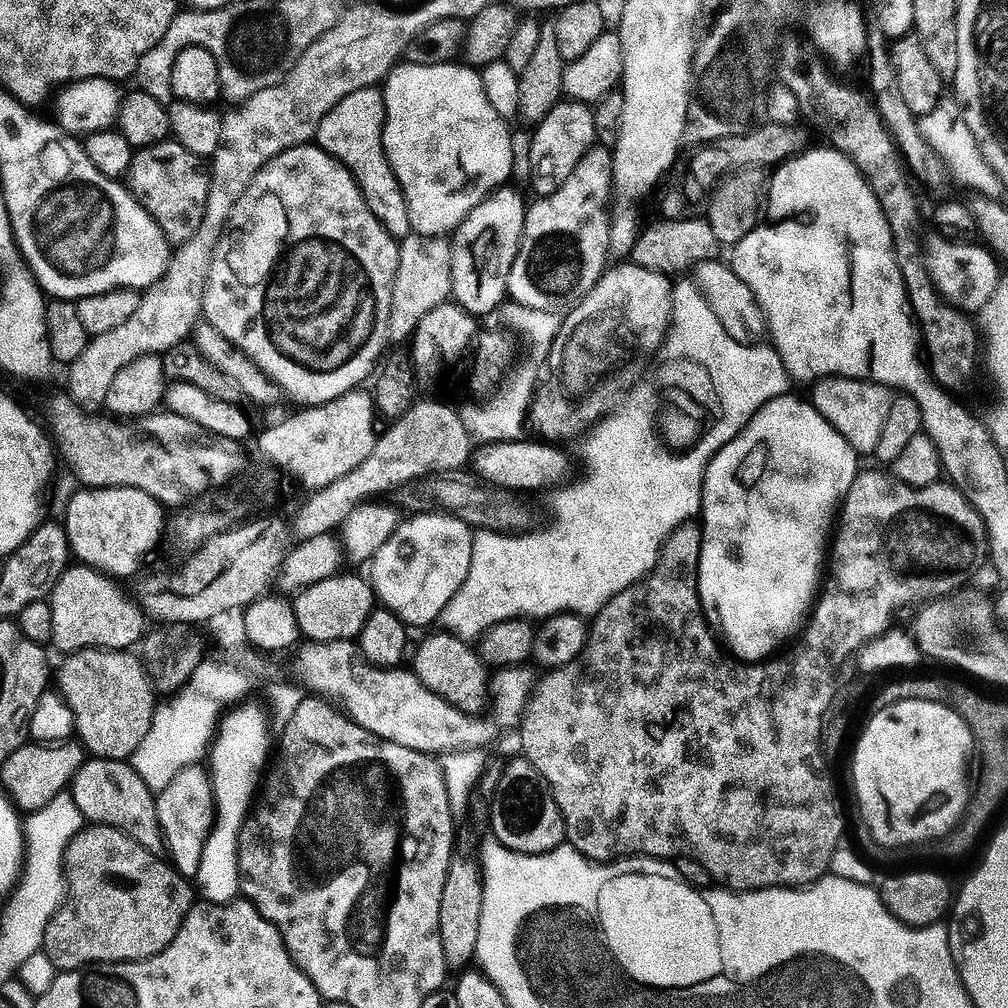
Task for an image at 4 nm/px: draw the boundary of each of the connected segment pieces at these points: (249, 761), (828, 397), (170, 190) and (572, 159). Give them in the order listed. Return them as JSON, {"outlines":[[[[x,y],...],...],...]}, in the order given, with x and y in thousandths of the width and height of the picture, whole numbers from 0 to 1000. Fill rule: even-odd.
{"outlines":[[[[239,697],[237,700],[231,701],[229,705],[225,707],[219,713],[217,717],[217,723],[213,729],[212,737],[208,743],[208,757],[210,756],[210,762],[208,761],[208,769],[210,772],[210,788],[212,791],[212,816],[210,824],[206,826],[206,834],[202,840],[202,846],[200,847],[200,855],[198,856],[198,867],[196,870],[196,876],[198,876],[197,884],[202,884],[201,892],[207,897],[229,897],[231,893],[235,892],[239,888],[238,883],[238,824],[242,822],[242,814],[246,813],[248,809],[248,803],[251,801],[252,795],[256,790],[256,783],[260,778],[260,771],[264,766],[264,759],[268,754],[268,746],[266,750],[266,722],[268,723],[268,710],[265,705],[262,706],[252,698]]],[[[838,373],[811,377],[807,385],[810,386],[804,392],[804,399],[813,408],[815,415],[819,415],[819,419],[823,419],[823,423],[827,423],[827,427],[831,427],[831,431],[835,431],[835,435],[839,435],[839,438],[843,438],[845,445],[854,453],[864,453],[882,418],[886,386],[873,381],[873,387],[869,387],[869,381],[859,377],[844,377]]],[[[168,137],[159,143],[138,148],[125,174],[125,186],[135,199],[157,220],[161,232],[165,232],[168,242],[187,242],[200,216],[204,216],[204,200],[208,196],[210,177],[203,160],[188,153],[185,145]]],[[[563,97],[557,98],[556,103],[550,105],[550,109],[546,109],[546,113],[542,113],[539,121],[531,124],[528,131],[528,144],[526,145],[527,189],[532,189],[531,193],[533,195],[551,192],[560,184],[562,177],[565,177],[565,173],[569,173],[569,168],[573,166],[573,161],[577,161],[577,157],[581,157],[581,153],[585,153],[585,149],[592,146],[592,143],[588,104],[578,103],[572,99]]]]}

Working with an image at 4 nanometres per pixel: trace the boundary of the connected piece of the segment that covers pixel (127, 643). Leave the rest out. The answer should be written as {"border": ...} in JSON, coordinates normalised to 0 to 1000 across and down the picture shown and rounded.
{"border":[[[69,562],[52,586],[53,631],[51,638],[63,649],[82,647],[84,643],[131,645],[145,630],[142,603],[122,583],[122,578],[86,562]]]}

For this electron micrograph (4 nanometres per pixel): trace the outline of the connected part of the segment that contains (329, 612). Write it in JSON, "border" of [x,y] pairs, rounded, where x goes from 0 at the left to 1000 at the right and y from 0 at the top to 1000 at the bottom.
{"border":[[[338,569],[321,574],[295,588],[291,596],[299,630],[309,638],[354,636],[369,608],[374,604],[375,592],[371,582],[361,572]]]}

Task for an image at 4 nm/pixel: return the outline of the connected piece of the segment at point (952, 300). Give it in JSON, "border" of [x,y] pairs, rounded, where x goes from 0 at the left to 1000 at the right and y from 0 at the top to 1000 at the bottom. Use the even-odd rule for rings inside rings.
{"border":[[[925,232],[919,238],[919,261],[922,275],[938,301],[959,312],[971,312],[986,296],[994,271],[989,255],[979,245],[964,241],[939,238],[938,234]]]}

